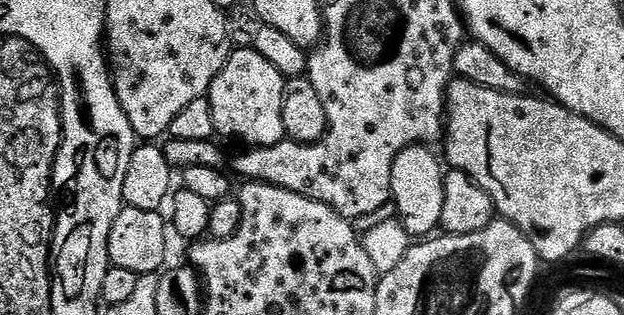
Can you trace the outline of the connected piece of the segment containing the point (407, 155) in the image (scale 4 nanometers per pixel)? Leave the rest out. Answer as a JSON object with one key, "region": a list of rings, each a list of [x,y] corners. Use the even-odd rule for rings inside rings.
{"region":[[[411,144],[393,162],[393,178],[391,179],[391,195],[393,208],[396,208],[398,219],[403,221],[405,230],[413,238],[427,238],[441,225],[441,210],[445,207],[445,164],[431,153],[430,147],[422,144]]]}

